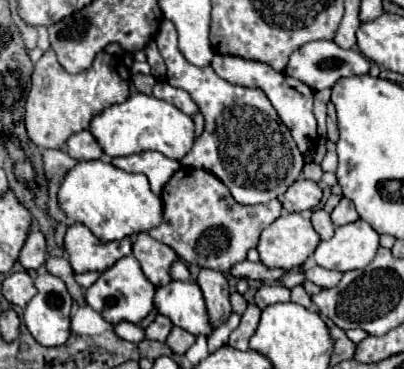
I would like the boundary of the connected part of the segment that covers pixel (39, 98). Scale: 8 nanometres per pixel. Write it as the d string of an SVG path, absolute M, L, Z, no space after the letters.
M46 50L44 56L34 64L32 90L26 98L24 122L30 140L40 148L62 150L72 134L90 128L94 116L128 98L128 82L130 72L120 56L108 56L106 52L100 52L90 70L68 74L58 64L56 54Z

